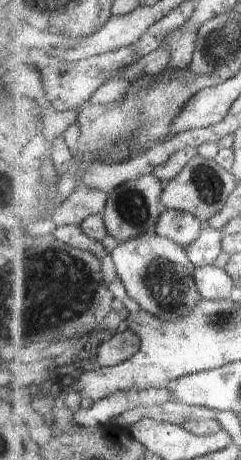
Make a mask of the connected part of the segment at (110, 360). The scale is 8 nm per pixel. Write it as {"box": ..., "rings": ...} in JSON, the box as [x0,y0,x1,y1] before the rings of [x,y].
{"box":[97,328,142,367],"rings":[[[128,328],[123,333],[116,333],[110,341],[103,342],[97,348],[97,360],[101,367],[115,367],[130,360],[140,352],[142,338],[137,332]]]}

